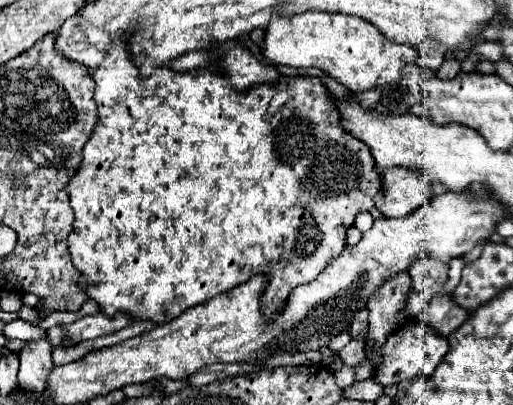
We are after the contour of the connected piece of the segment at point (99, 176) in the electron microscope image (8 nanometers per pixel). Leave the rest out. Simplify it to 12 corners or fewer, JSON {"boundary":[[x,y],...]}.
{"boundary":[[118,40],[68,252],[156,324],[268,322],[382,176],[318,78],[140,78]]}

